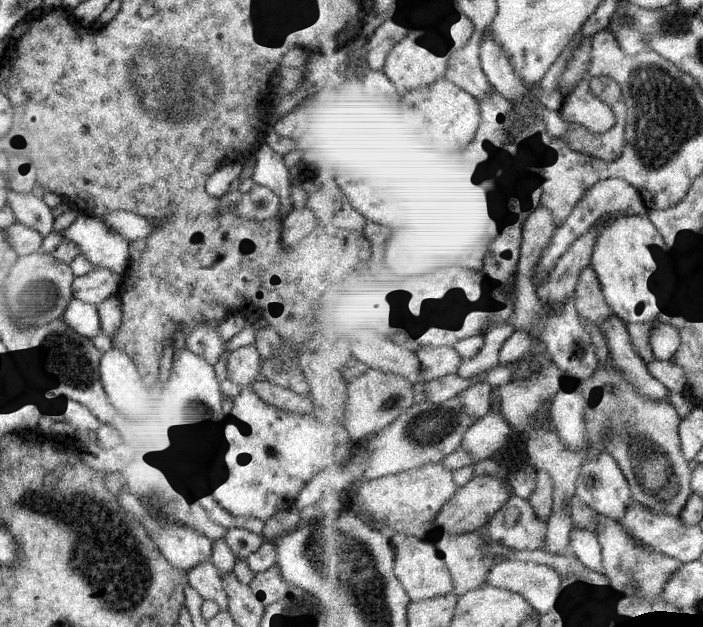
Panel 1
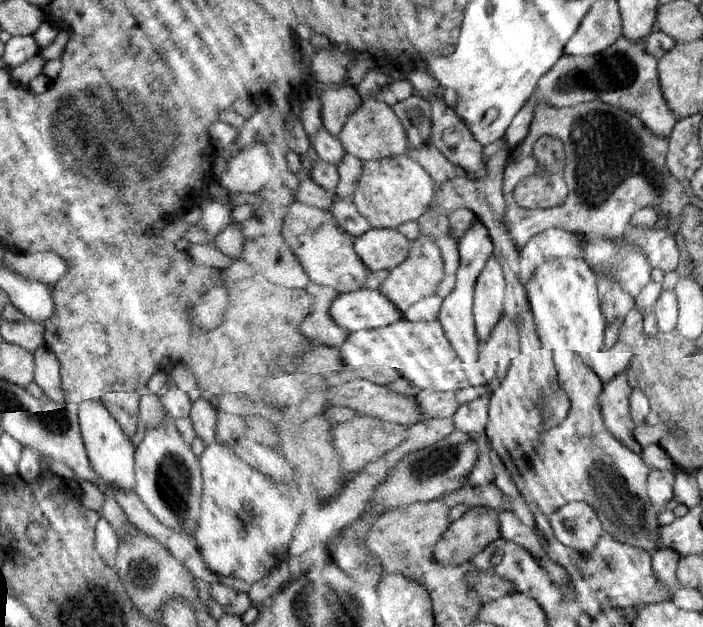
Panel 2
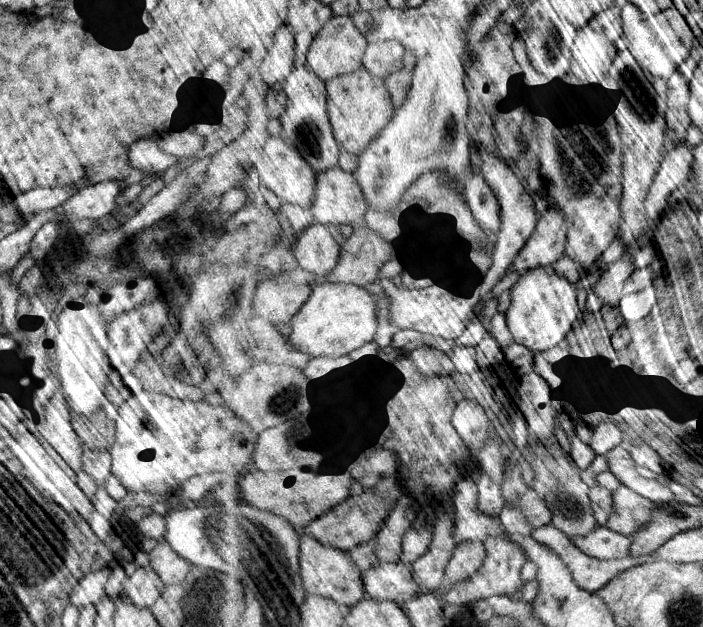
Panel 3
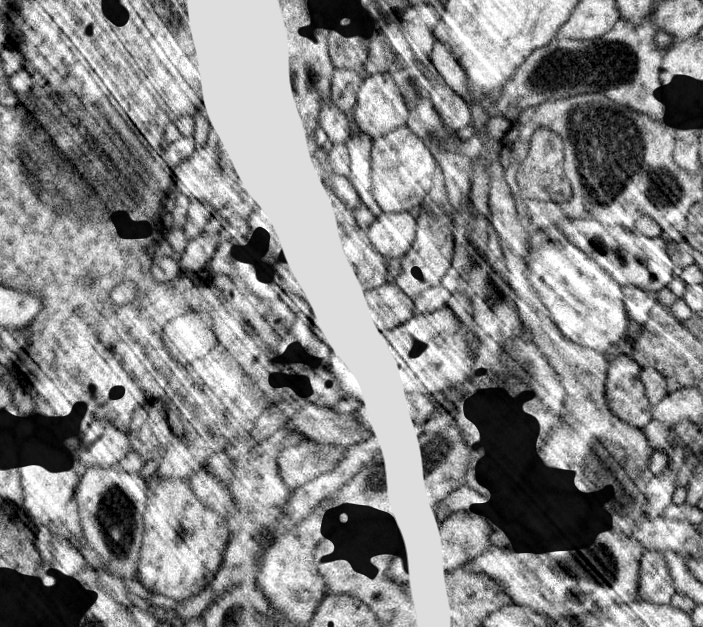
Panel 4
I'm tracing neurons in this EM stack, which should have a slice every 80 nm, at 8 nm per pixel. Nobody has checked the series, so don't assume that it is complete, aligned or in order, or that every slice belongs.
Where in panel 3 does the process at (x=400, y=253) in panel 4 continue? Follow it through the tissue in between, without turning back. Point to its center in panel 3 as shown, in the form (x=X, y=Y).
(x=343, y=196)

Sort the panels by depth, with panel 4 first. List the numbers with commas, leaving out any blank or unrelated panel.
4, 2, 1, 3

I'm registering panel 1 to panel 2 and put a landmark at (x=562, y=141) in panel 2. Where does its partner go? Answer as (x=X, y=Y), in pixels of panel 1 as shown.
(x=616, y=88)

